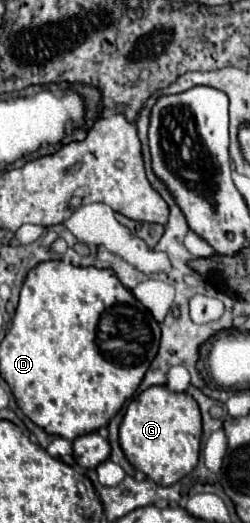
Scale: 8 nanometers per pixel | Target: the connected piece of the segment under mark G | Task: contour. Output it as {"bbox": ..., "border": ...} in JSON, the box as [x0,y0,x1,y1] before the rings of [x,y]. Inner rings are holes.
{"bbox":[119,385,201,485],"border":[[[165,385],[149,387],[129,401],[119,427],[119,443],[129,463],[159,485],[173,485],[189,475],[199,461],[201,411],[189,393],[169,391]]]}

